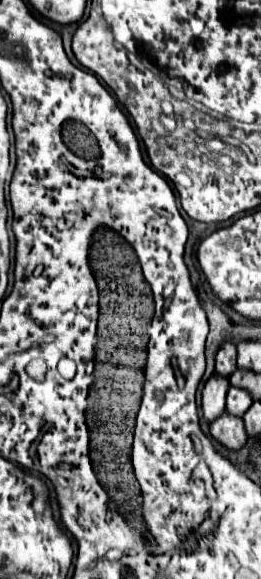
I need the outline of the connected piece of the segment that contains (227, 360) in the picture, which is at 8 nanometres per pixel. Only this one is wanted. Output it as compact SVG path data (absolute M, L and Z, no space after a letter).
M224 342L216 354L216 374L230 376L236 370L236 344Z

